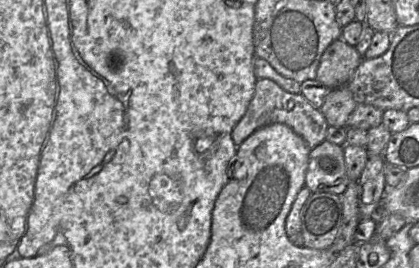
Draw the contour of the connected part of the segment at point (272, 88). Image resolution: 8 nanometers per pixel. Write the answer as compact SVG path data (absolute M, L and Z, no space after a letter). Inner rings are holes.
M268 78L257 79L253 98L245 114L233 128L233 142L239 146L257 129L275 123L289 126L306 141L311 149L326 139L327 128L329 127L323 113L315 108L301 93L287 92Z

